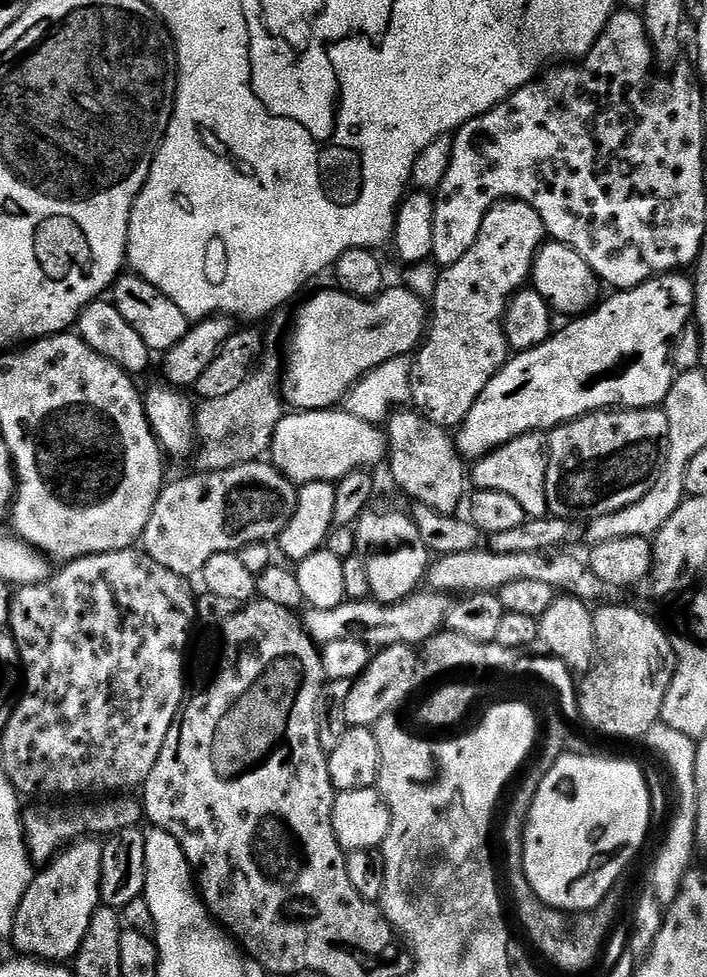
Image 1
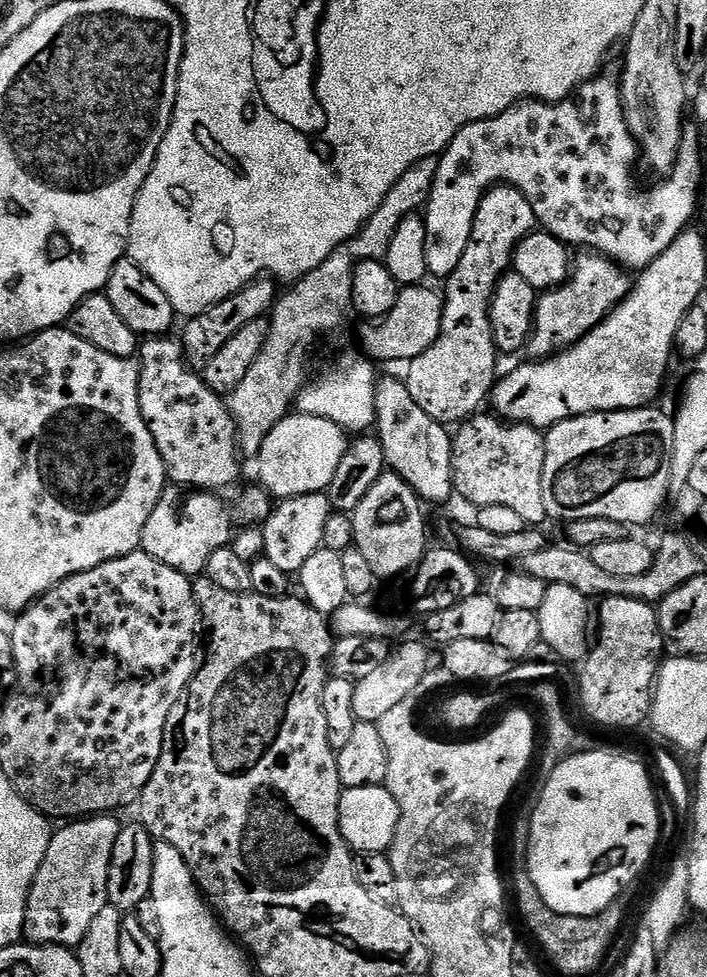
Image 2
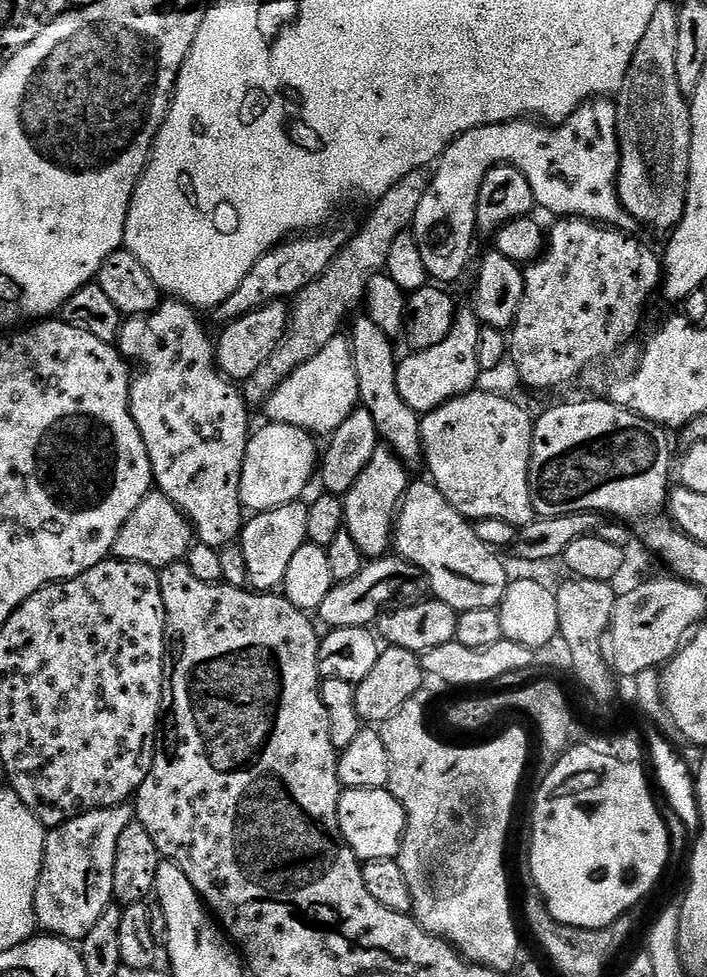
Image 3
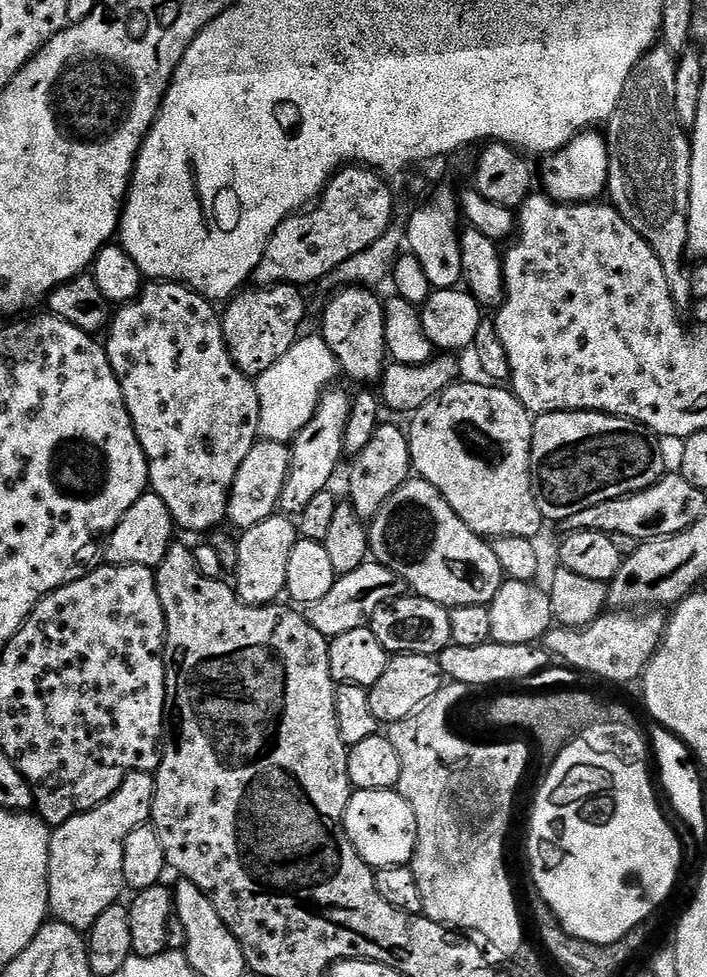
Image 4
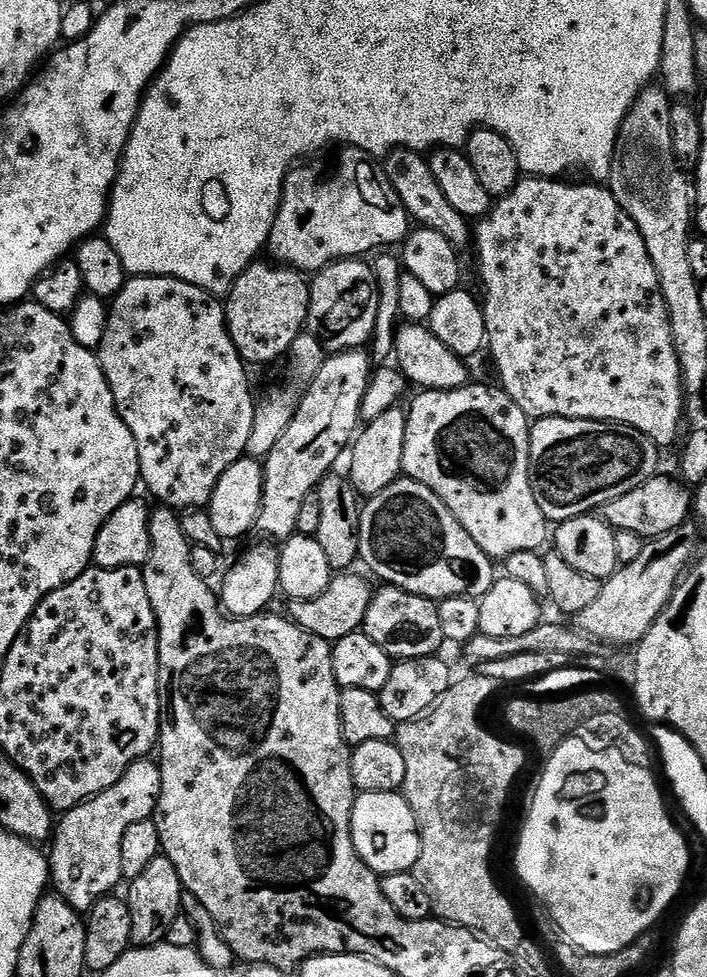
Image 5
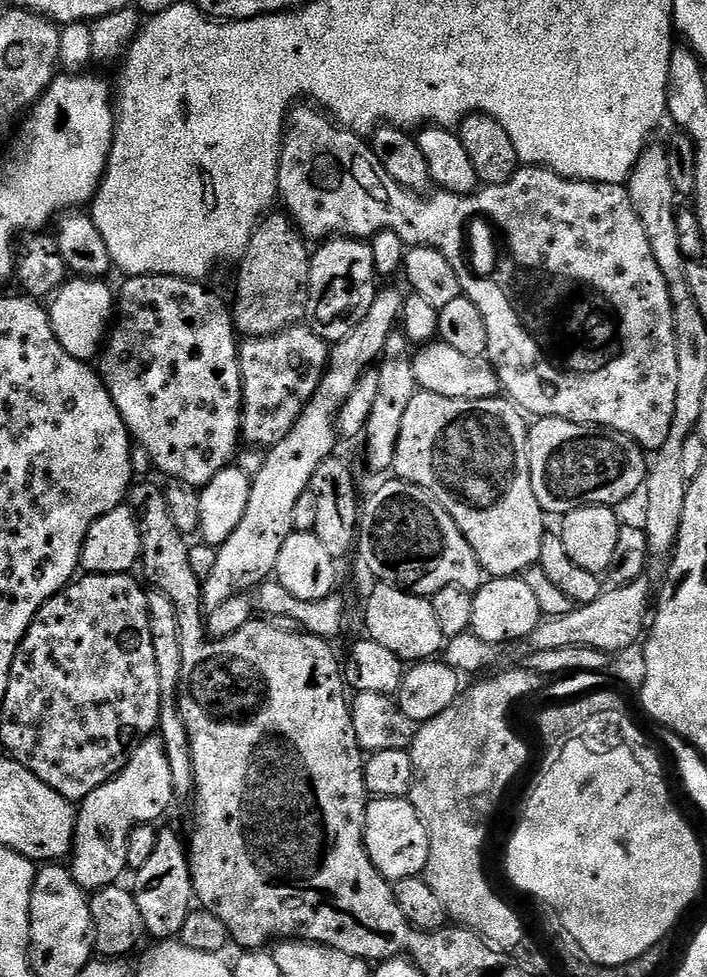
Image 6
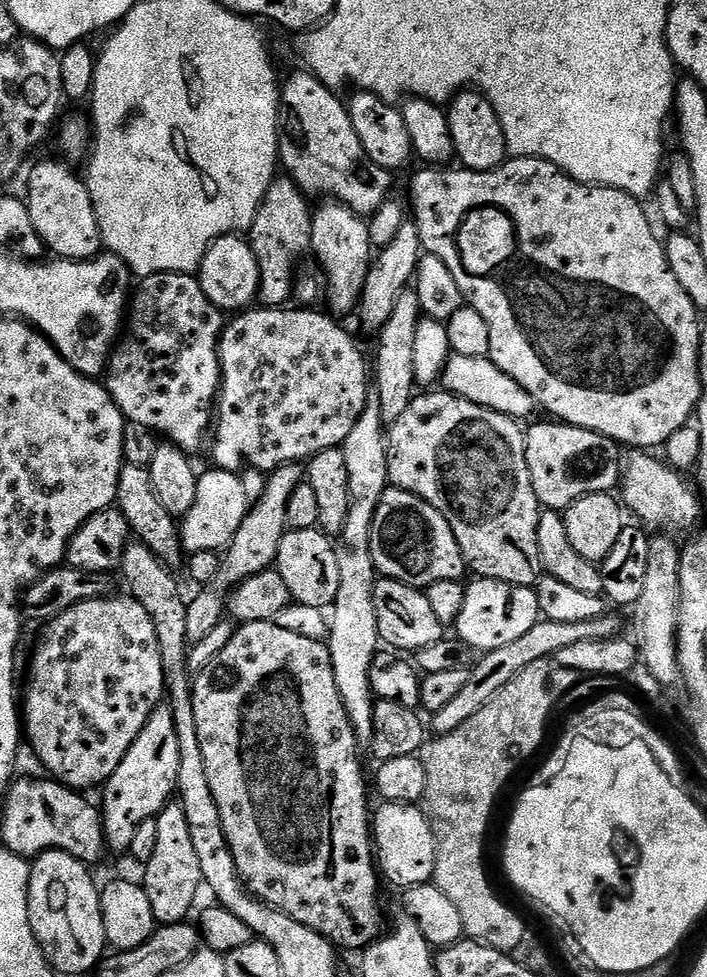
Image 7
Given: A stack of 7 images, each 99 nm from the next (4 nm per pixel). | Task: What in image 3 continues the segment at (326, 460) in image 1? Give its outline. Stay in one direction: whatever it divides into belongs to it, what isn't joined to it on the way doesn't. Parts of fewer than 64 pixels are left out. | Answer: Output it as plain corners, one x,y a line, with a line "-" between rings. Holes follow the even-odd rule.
271,422
265,423
265,428
260,428
251,433
248,437
248,445
246,446
246,458
244,459
244,465
242,466
242,474
240,475
240,503
249,513
255,514
258,512
269,512
274,510
278,506
286,506
287,504
297,503
301,499
300,496
304,492
304,487
312,480
312,474
314,478
314,473
318,468
318,452
316,456
316,444
314,441
313,433
308,432
304,428
299,428
298,426
290,426
289,424
274,424

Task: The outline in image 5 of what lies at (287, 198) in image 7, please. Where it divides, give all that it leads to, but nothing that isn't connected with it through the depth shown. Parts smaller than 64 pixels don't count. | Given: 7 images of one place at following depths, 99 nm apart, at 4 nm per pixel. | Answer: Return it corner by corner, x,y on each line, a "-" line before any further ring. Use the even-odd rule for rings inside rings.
252,263
233,282
224,304
228,333
248,366
272,364
291,353
294,342
305,331
312,293
305,273
287,266
260,263

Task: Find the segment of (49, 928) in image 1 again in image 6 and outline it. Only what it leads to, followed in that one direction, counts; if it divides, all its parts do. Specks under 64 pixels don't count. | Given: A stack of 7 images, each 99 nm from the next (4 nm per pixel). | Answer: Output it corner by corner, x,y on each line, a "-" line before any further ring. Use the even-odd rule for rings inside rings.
153,734
136,747
128,765
114,779
79,801
70,857
70,871
78,886
95,890
117,883
128,868
126,842
130,834
140,824
159,821
159,816
171,806
176,791
164,743
159,735

